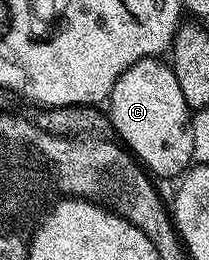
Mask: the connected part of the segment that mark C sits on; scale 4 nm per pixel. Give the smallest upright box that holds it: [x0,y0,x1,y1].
[109,57,192,178]

